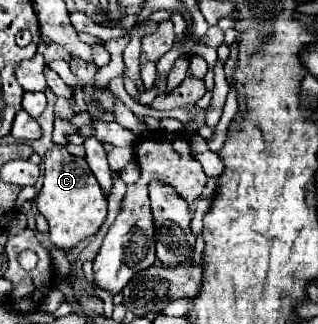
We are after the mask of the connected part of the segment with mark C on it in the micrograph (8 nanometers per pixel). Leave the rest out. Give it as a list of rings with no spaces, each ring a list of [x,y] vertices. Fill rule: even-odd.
[[[55,145],[51,151],[47,151],[43,163],[45,181],[39,195],[35,197],[35,205],[39,213],[45,215],[45,219],[49,221],[51,243],[61,251],[69,251],[85,241],[89,235],[95,235],[97,229],[103,225],[107,217],[107,197],[99,187],[95,175],[89,171],[85,159],[69,155],[65,147]]]

